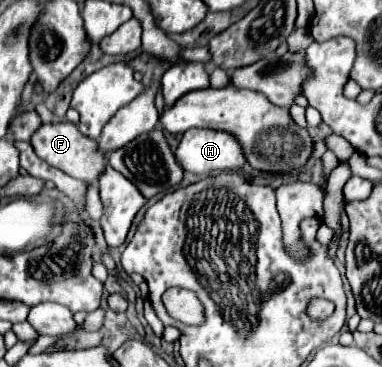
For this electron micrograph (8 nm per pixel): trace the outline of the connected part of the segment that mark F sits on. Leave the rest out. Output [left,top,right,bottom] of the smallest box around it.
[30,122,104,182]

